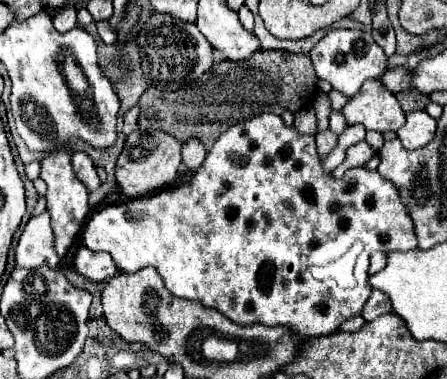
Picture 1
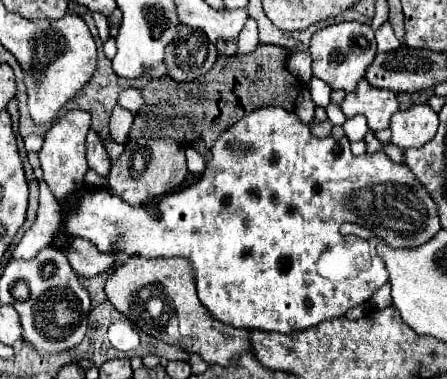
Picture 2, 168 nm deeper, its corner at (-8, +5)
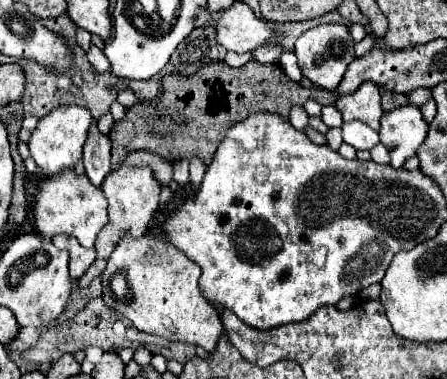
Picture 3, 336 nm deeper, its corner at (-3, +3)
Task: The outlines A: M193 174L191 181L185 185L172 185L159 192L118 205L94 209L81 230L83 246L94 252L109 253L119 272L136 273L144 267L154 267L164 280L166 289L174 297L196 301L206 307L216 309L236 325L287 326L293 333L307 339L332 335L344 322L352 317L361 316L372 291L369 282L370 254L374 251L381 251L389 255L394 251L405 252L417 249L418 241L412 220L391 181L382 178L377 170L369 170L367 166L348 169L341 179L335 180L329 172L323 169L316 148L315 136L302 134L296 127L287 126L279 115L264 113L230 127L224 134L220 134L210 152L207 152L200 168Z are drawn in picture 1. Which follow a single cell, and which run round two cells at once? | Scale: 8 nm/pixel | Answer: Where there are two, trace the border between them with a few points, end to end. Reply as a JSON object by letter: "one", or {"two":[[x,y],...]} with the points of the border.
{"A":"one"}

